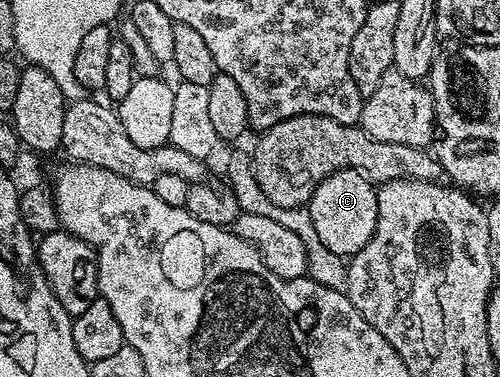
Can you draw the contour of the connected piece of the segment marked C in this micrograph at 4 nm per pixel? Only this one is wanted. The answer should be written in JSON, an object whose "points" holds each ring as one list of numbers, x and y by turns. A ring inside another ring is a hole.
{"points":[[346,168,329,174,311,195,309,205,313,230,321,242,344,258,358,254,373,238,377,226,377,188,357,170]]}

